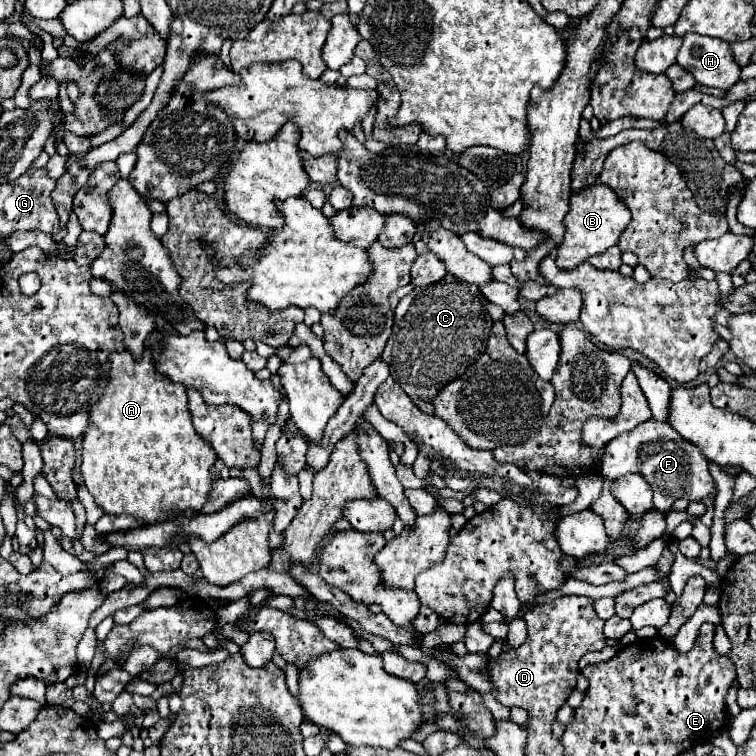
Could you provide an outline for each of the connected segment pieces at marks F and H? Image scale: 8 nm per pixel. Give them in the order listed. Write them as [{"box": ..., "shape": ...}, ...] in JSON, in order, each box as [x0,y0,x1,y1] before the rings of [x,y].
[{"box":[603,420,717,512],"shape":[[[647,420],[631,432],[613,438],[605,448],[607,456],[603,456],[603,478],[619,480],[627,474],[643,476],[655,492],[655,508],[663,512],[667,512],[679,498],[699,502],[707,496],[717,496],[717,484],[709,474],[707,456],[695,444],[679,436],[679,432],[669,424]]]},{"box":[677,34,741,90],"shape":[[[701,34],[683,36],[683,46],[677,54],[677,64],[687,68],[695,76],[695,80],[699,80],[699,84],[711,86],[711,88],[721,88],[721,90],[729,90],[741,76],[741,66],[735,62],[729,44],[725,40],[701,36]]]}]

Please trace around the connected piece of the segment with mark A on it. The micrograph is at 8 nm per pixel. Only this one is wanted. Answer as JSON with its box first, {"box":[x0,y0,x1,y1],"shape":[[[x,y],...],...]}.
{"box":[81,350,217,524],"shape":[[[145,350],[141,360],[135,360],[129,352],[115,352],[111,356],[111,382],[91,410],[91,424],[83,434],[81,454],[83,482],[93,494],[95,504],[111,516],[129,514],[147,524],[165,522],[177,512],[201,512],[213,490],[211,466],[217,456],[213,448],[197,436],[191,424],[185,386],[157,372],[151,350]]]}

